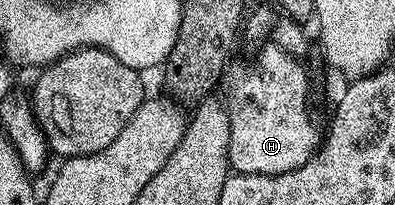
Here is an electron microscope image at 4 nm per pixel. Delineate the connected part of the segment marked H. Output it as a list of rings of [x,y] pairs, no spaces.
[[[267,44],[259,54],[259,70],[251,70],[244,78],[239,78],[235,82],[235,87],[231,90],[231,102],[226,103],[226,108],[231,113],[231,143],[229,144],[229,166],[236,174],[284,174],[290,170],[303,166],[315,153],[321,142],[321,134],[315,131],[315,122],[311,119],[311,110],[307,107],[307,70],[302,61],[287,54],[281,48]]]

